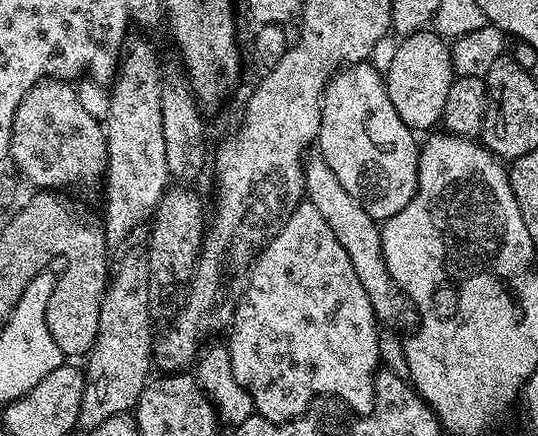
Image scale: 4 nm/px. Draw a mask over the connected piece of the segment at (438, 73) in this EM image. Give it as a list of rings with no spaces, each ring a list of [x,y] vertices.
[[[420,30],[400,39],[392,59],[385,70],[387,94],[399,118],[414,131],[435,128],[443,118],[447,92],[455,81],[451,61],[451,46],[435,30]]]

